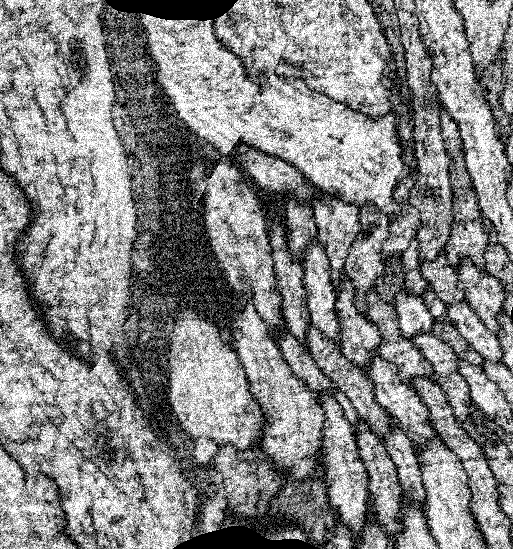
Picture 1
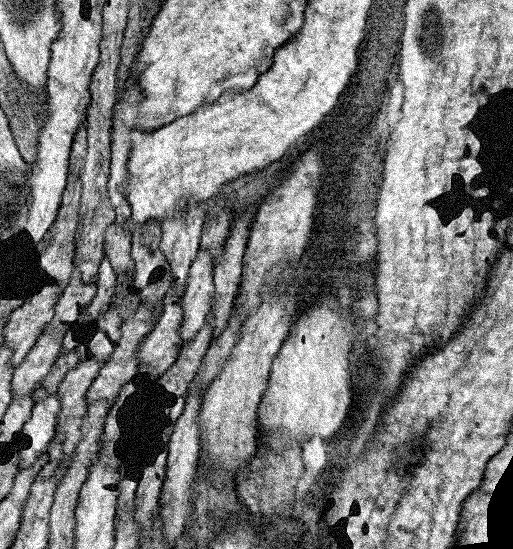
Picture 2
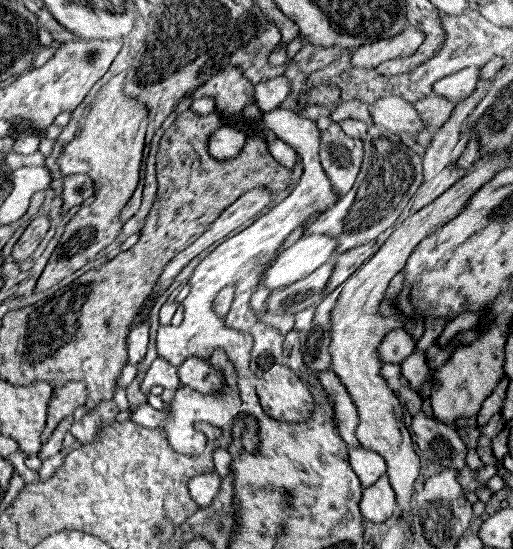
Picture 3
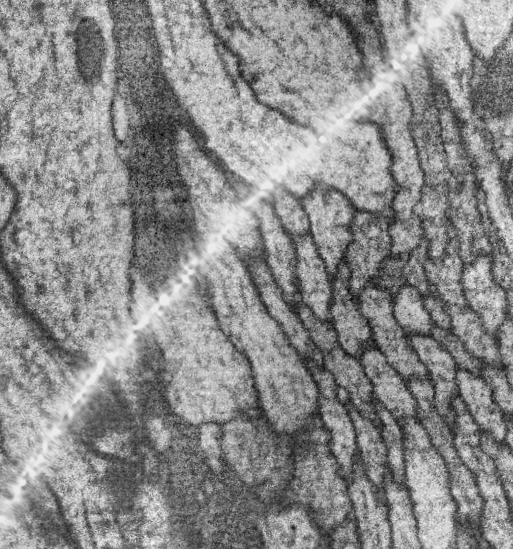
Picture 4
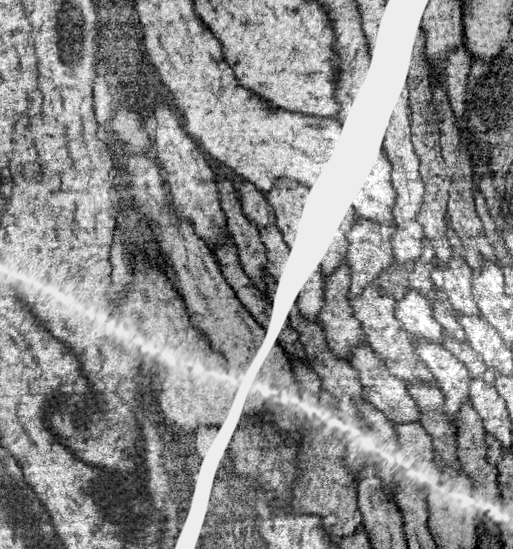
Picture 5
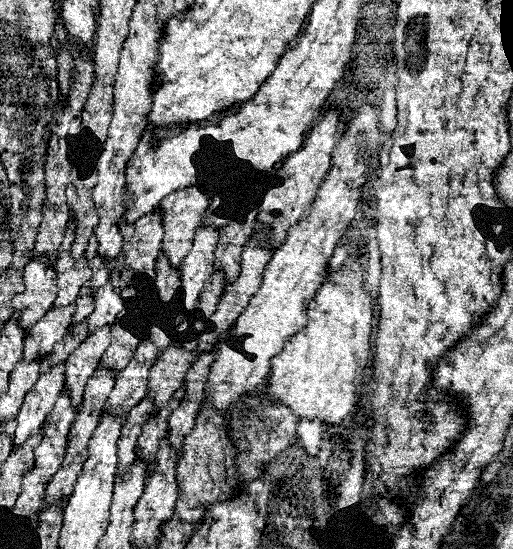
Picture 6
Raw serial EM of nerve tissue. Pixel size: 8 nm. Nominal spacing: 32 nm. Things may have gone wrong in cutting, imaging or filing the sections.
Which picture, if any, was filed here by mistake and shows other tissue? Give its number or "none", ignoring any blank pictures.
3

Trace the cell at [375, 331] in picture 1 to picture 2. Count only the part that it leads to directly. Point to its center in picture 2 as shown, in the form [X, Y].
[159, 349]

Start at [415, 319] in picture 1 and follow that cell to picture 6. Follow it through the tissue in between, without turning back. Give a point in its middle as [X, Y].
[106, 304]

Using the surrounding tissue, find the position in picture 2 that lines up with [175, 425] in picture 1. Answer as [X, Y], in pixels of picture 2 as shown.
[344, 428]

